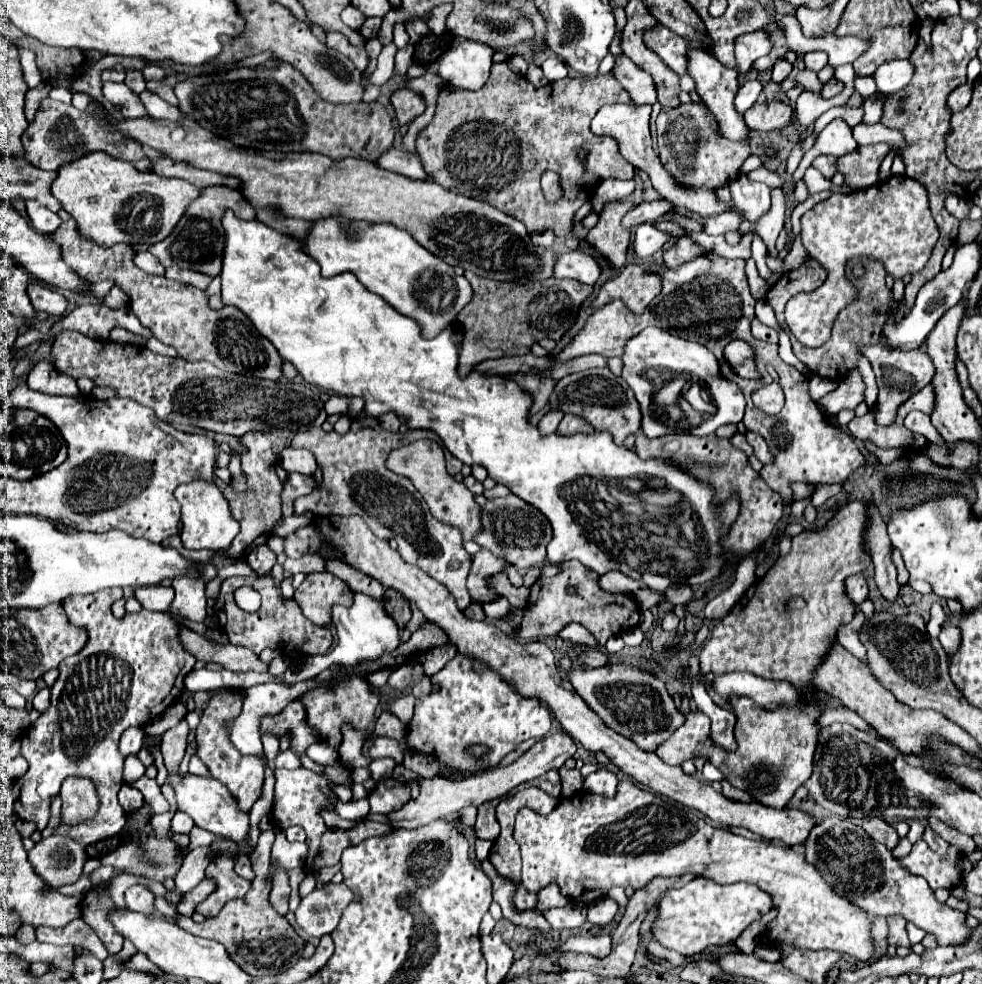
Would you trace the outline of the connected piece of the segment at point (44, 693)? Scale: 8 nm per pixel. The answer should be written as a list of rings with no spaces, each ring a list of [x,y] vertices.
[[[44,687],[44,689],[40,689],[36,695],[34,695],[34,701],[32,701],[32,705],[34,705],[34,709],[36,711],[46,711],[48,709],[48,705],[50,705],[50,689],[48,687]]]

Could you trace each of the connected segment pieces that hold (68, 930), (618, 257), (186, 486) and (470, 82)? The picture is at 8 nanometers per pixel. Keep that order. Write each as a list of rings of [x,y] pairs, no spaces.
[[[74,919],[66,927],[60,929],[50,929],[50,927],[38,927],[36,929],[36,939],[42,943],[52,943],[52,945],[72,945],[74,949],[86,949],[88,953],[94,953],[98,959],[106,959],[108,951],[98,939],[98,935],[86,925],[82,919]]]
[[[608,203],[586,237],[586,241],[608,261],[612,275],[626,263],[630,231],[620,227],[620,217],[632,207],[632,203]]]
[[[200,479],[190,481],[190,483],[182,483],[174,491],[174,497],[182,505],[182,533],[180,533],[180,537],[182,537],[182,543],[186,549],[218,551],[218,549],[230,547],[230,543],[238,535],[238,523],[230,515],[228,501],[224,499],[222,491],[214,483],[206,483]]]
[[[470,39],[460,41],[442,57],[438,75],[444,83],[468,91],[478,91],[490,77],[492,55],[494,51],[484,43]]]

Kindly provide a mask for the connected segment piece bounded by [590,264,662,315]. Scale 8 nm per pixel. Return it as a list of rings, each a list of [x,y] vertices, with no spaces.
[[[630,264],[600,287],[598,297],[590,307],[596,311],[620,299],[632,313],[640,315],[661,289],[662,277],[658,273],[649,273],[638,265]]]

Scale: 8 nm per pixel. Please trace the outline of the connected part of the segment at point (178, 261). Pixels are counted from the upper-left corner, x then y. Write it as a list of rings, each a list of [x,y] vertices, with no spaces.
[[[214,185],[206,187],[200,197],[190,201],[186,213],[174,227],[174,231],[160,243],[150,245],[150,253],[164,265],[164,267],[180,267],[180,269],[194,269],[200,273],[206,273],[210,277],[216,277],[222,267],[222,225],[220,217],[224,209],[232,209],[242,219],[254,219],[256,211],[250,203],[244,201],[242,193],[238,189],[226,187],[226,185]]]

